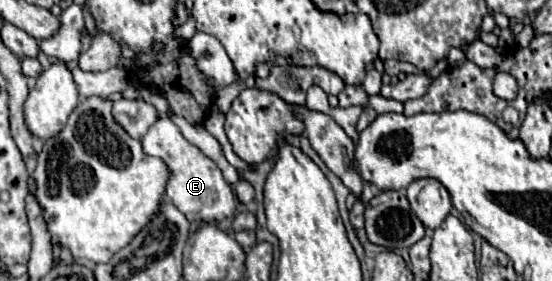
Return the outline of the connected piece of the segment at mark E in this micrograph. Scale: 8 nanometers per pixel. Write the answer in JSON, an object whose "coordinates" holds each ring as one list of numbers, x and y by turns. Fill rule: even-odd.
{"coordinates":[[158,118,148,134,140,138,142,148,148,156,160,158,168,172,168,184,166,184,166,196,174,202,174,206,190,220,190,222,218,222,224,218,230,218,236,208,234,192,230,184,220,174,220,168,206,158,194,144,190,144,178,130,178,126,168,118]]}

